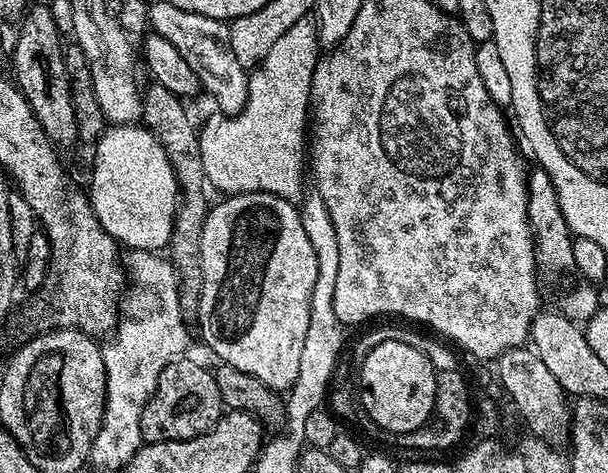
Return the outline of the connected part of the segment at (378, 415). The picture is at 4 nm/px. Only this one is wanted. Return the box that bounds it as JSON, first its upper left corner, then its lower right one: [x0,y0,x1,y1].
[360,340,439,434]

